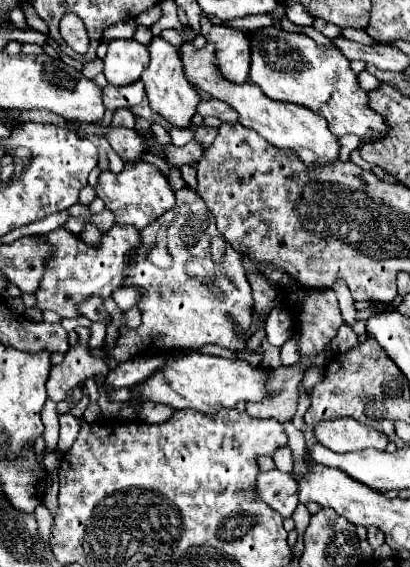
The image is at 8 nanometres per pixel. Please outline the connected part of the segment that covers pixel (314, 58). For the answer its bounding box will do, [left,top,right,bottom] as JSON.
[250,29,390,141]

